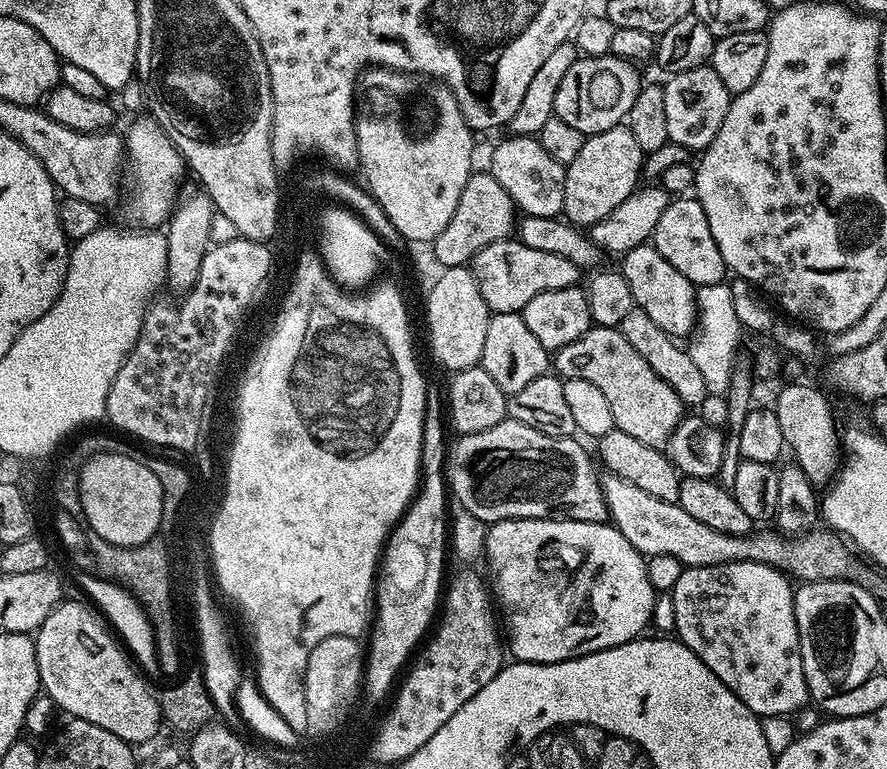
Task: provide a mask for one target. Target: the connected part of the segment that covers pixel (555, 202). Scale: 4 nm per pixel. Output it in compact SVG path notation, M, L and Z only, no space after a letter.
M509 135L509 140L504 140L492 152L492 177L512 195L517 207L529 216L559 217L564 211L564 173L565 165L556 161L545 148L540 145L536 136Z

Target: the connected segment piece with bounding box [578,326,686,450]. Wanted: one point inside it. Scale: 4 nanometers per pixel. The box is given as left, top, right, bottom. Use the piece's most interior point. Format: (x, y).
(641, 404)

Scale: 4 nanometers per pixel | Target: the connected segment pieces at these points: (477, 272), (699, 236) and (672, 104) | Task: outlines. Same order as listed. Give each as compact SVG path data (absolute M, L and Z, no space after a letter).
M516 238L490 242L481 248L470 261L470 272L493 313L523 313L530 298L550 290L573 287L582 276L582 269L574 262L546 250L534 250Z
M682 198L673 201L662 214L660 225L654 233L654 247L658 254L694 286L715 286L725 279L726 265L710 234L710 222L706 222L706 210L702 210L699 200Z
M701 66L694 70L678 72L667 77L664 84L666 94L666 134L671 143L689 150L707 148L722 122L726 118L726 110L730 103L730 93L722 80L710 66Z

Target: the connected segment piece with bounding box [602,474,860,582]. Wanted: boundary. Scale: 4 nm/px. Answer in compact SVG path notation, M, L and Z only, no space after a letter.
M605 475L602 487L611 523L645 557L670 554L689 568L729 564L731 560L762 562L769 564L771 568L779 568L781 572L800 582L813 580L852 582L859 577L856 575L860 572L860 564L852 557L853 549L835 531L827 527L813 527L799 534L785 534L780 530L773 530L774 532L753 530L745 536L732 536L730 533L719 532L703 522L698 522L697 518L692 518L686 510L680 508L678 503L671 504L665 500L658 500L646 494L646 490L638 490L638 486L626 482L621 476Z

